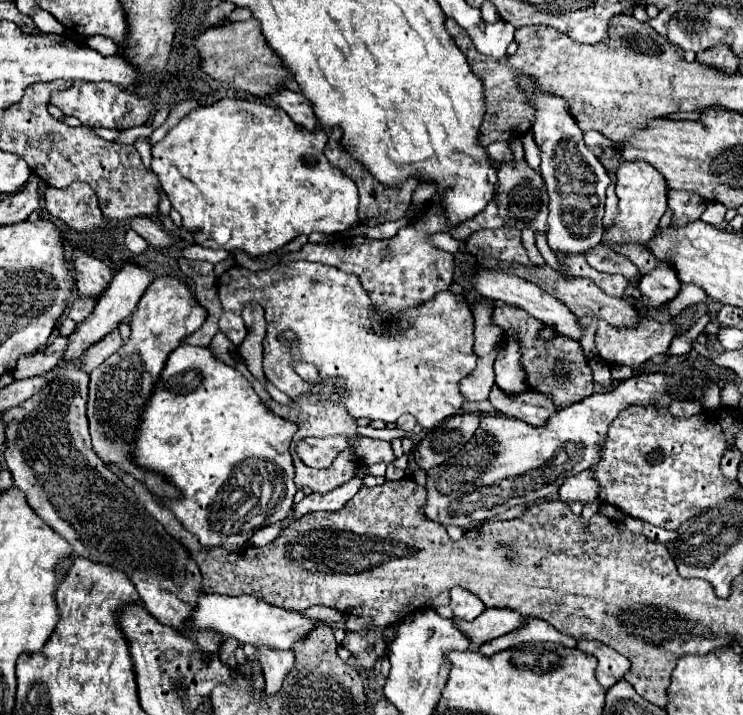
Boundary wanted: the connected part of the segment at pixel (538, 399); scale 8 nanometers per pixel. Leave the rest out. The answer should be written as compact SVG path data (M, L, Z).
M492 388L488 400L500 414L522 420L532 426L544 426L548 422L548 418L558 410L558 406L554 404L550 394L542 394L542 392L534 392L534 390L512 398L512 396L500 392L500 388Z

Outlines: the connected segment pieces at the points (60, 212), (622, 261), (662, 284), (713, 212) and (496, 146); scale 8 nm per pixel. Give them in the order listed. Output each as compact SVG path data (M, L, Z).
M74 182L68 188L48 188L46 210L72 226L78 232L92 232L106 228L106 220L96 204L96 194L83 182Z
M596 248L592 252L588 252L586 256L588 264L600 272L606 272L606 274L620 274L624 276L626 280L636 280L638 278L638 268L622 254L616 254L608 248Z
M658 262L658 268L644 274L640 280L642 302L648 308L660 308L670 302L680 290L680 280L668 262Z
M710 202L704 210L704 214L700 216L700 220L712 224L712 226L720 226L724 222L724 214L726 214L726 206L724 204L716 204L716 202Z
M494 142L494 144L490 144L488 148L486 148L488 152L488 158L496 164L496 166L500 166L500 164L508 164L508 162L512 162L512 150L508 148L508 142Z

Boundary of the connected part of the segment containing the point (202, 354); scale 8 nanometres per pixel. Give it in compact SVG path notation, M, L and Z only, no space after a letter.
M180 344L168 362L168 370L162 372L142 414L134 460L142 468L164 474L182 492L180 500L164 504L190 534L198 536L200 544L224 546L238 552L250 540L250 532L282 520L294 504L294 466L288 448L298 424L270 412L260 402L252 384L232 366L216 360L208 348L196 346L192 352L188 344Z

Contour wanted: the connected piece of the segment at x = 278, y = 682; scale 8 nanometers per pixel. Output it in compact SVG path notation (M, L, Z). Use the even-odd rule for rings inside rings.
M256 650L256 660L262 664L264 678L266 678L266 692L274 694L280 690L284 676L292 670L294 656L290 650Z

